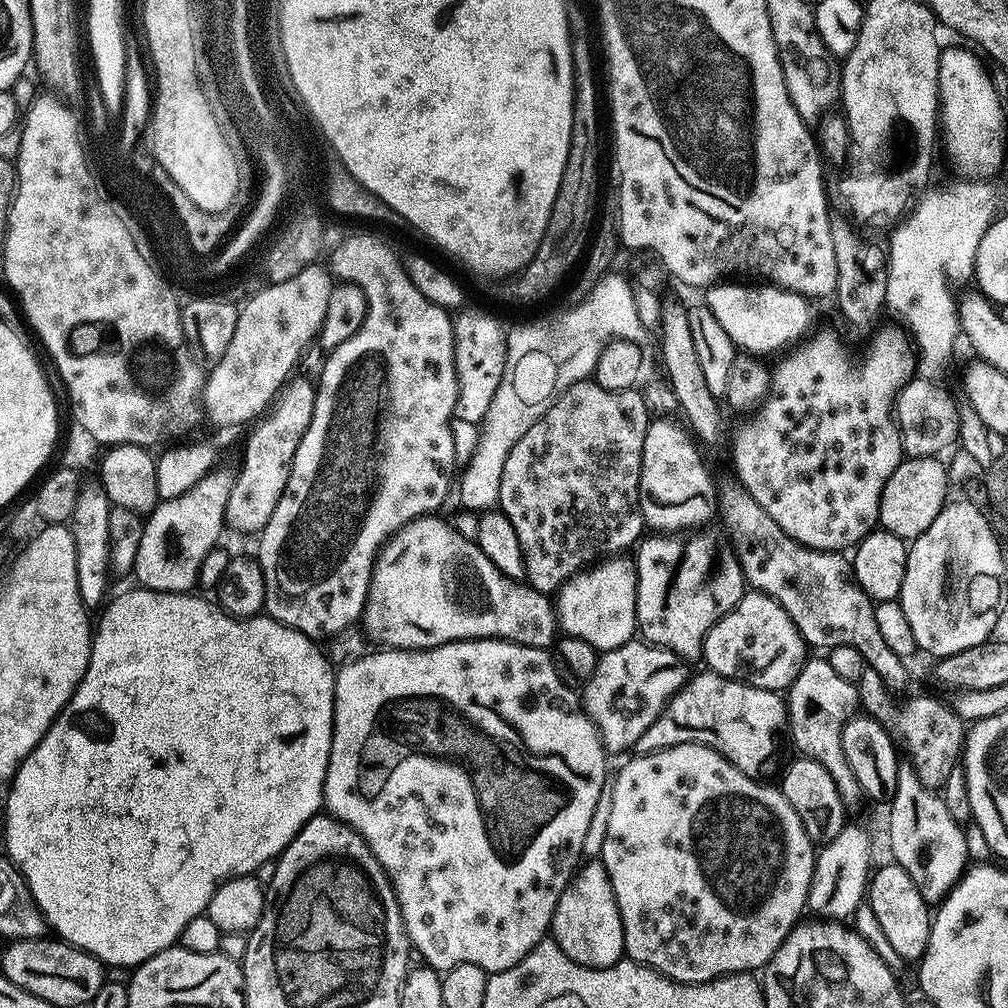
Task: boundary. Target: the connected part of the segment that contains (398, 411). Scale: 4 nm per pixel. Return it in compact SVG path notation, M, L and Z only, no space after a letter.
M356 332L346 338L346 342L331 349L327 356L328 361L320 372L320 384L318 380L315 385L314 414L310 418L306 434L302 434L302 442L298 442L286 490L282 498L278 498L278 506L274 506L270 522L266 522L264 529L258 533L258 559L264 575L263 611L273 620L298 630L315 642L323 641L323 636L336 636L339 632L346 631L355 620L357 623L361 619L364 603L368 599L372 565L381 546L404 525L437 511L436 507L448 496L448 475L456 468L456 440L452 437L451 426L448 425L448 419L456 408L456 394L458 395L453 333L449 336L359 336Z

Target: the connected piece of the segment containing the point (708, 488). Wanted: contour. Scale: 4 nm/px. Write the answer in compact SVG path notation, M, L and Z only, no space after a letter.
M655 419L646 430L640 471L640 508L646 514L667 514L667 522L649 517L646 522L649 529L660 534L680 534L676 532L700 528L710 523L712 516L714 520L718 512L718 490L708 478L695 446L690 444L689 433L664 420L667 419Z

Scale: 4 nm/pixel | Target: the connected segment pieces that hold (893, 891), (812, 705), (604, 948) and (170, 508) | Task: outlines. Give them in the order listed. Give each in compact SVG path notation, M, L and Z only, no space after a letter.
M887 862L880 869L873 871L866 889L866 903L874 910L874 918L878 918L878 926L882 926L882 934L886 934L886 942L894 946L901 961L919 961L928 948L928 936L932 933L932 916L930 906L922 898L918 886L900 866Z
M805 659L804 668L796 676L792 687L786 692L790 740L796 743L797 753L807 753L825 767L834 780L838 794L845 805L851 806L862 800L862 789L854 778L844 757L846 737L844 726L851 720L858 708L857 685L847 675L839 676L828 664L827 659Z
M598 858L581 863L571 884L561 894L552 915L551 939L581 968L611 968L625 955L624 931L622 918L618 910L618 902L614 898L614 890L610 886L610 878L606 874L606 866Z
M217 467L208 471L196 484L190 486L178 498L160 500L151 512L147 513L144 533L136 544L136 576L145 588L153 588L155 592L191 593L197 587L202 558L210 554L212 548L221 543L220 535L226 532L224 515L226 502L230 502L230 490L234 476L230 471Z

